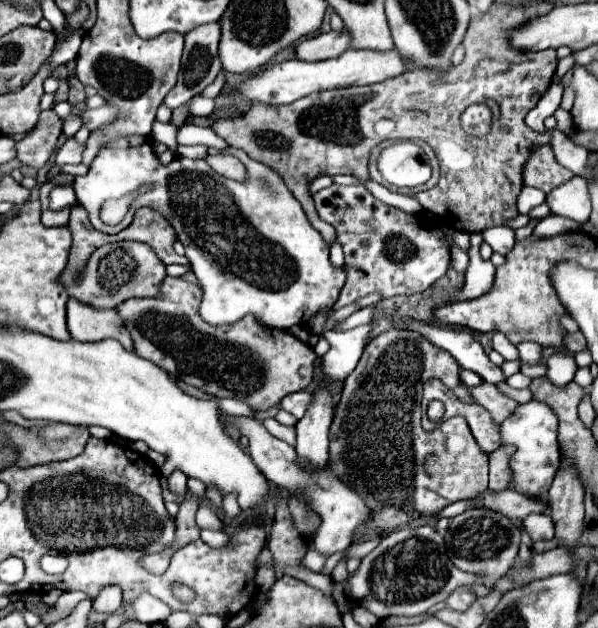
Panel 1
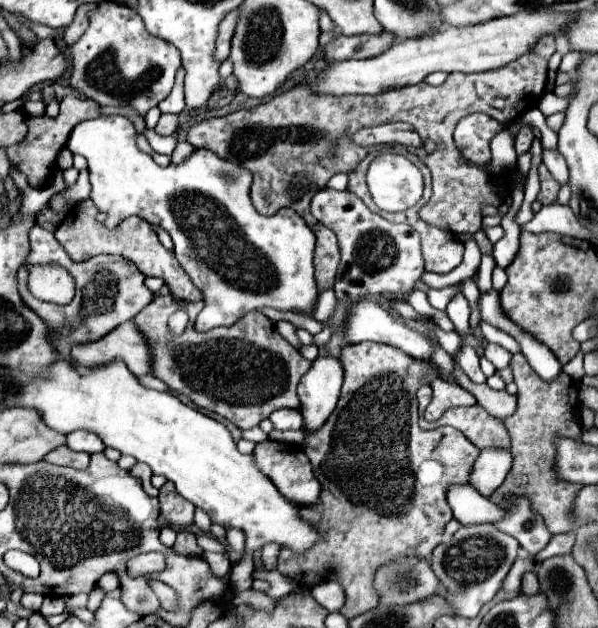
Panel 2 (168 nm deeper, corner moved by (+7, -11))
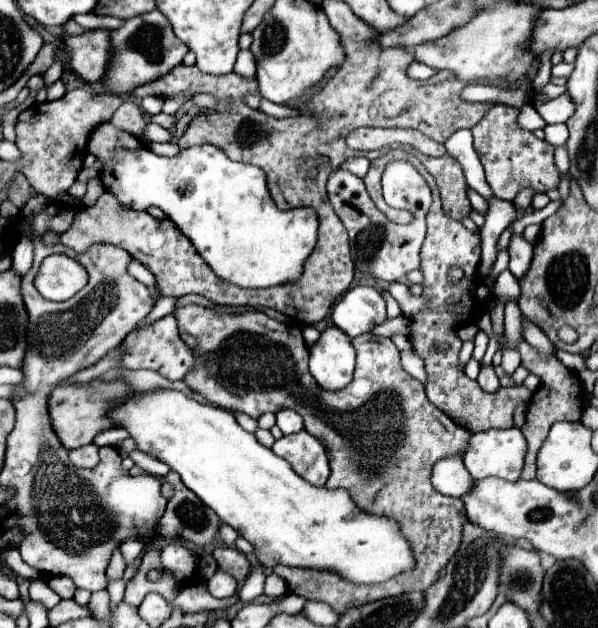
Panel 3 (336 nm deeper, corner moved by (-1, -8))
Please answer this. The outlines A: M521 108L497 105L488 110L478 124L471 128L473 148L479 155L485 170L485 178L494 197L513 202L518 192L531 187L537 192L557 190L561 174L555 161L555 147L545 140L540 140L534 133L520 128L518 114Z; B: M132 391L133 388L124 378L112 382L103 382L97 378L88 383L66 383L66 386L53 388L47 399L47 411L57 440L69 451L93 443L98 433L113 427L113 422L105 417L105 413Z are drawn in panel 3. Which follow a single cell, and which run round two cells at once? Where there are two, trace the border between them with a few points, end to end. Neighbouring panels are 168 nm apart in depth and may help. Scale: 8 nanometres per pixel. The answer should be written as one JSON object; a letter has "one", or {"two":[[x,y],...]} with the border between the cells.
{"A":"one","B":"one"}

